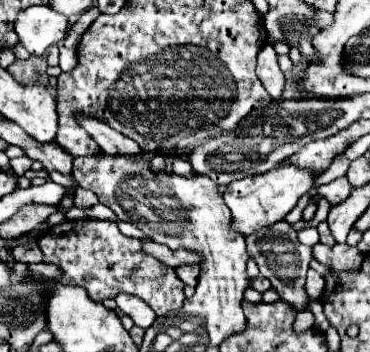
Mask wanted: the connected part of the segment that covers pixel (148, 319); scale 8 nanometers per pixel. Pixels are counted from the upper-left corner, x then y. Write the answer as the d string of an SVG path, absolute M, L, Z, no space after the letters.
M119 294L115 298L115 302L135 322L135 326L145 330L155 322L153 310L149 310L149 306L145 306L145 302L141 302L141 298L133 298L129 294Z

